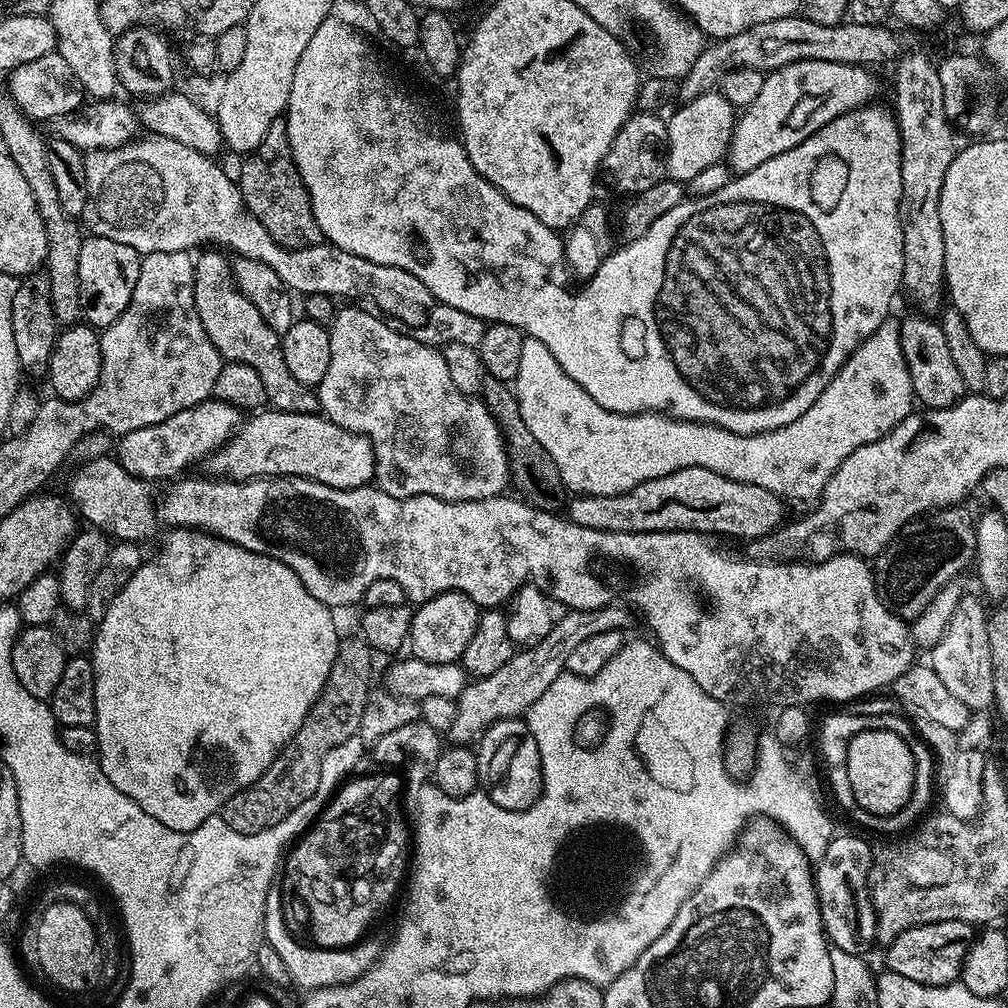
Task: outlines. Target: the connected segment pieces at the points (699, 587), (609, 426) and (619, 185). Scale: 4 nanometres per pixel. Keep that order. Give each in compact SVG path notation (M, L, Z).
M111 455L107 456L99 456L98 458L94 458L93 460L88 460L86 463L79 465L75 469L76 473L72 476L72 500L71 503L73 505L80 504L80 508L78 507L78 512L81 517L84 516L88 519L87 523L91 525L91 527L99 528L101 532L104 533L105 537L111 538L113 541L119 542L121 540L131 540L133 542L145 542L144 540L148 540L152 535L155 534L156 531L159 530L160 524L164 528L164 530L175 530L177 528L195 528L197 532L211 532L213 536L221 536L223 540L229 540L230 542L234 542L238 546L242 546L249 552L257 552L258 554L262 554L263 556L269 556L270 558L274 558L278 562L282 562L286 566L290 566L290 570L294 570L294 574L298 574L298 578L302 582L302 586L306 586L306 590L310 590L310 594L314 594L314 598L318 598L318 602L322 602L328 608L333 610L339 610L339 608L344 608L347 604L357 604L359 605L364 598L364 591L366 590L366 586L370 586L370 582L378 582L378 578L394 578L398 582L398 586L402 586L402 590L404 591L405 597L413 605L419 606L424 604L430 598L434 598L438 594L442 594L443 592L465 592L465 594L473 600L475 604L480 605L481 609L484 610L492 610L497 607L496 605L496 574L498 574L498 568L496 568L496 548L530 548L530 550L516 550L516 554L530 554L530 556L522 556L520 560L522 560L522 564L520 566L514 566L514 586L522 587L523 584L531 583L538 585L540 588L543 588L544 591L549 592L554 598L558 598L569 608L569 610L577 608L578 610L594 610L595 608L601 608L602 606L606 606L607 604L623 604L627 606L629 609L635 610L637 608L640 611L640 616L645 620L646 623L649 624L650 627L656 631L656 637L654 637L655 643L658 645L660 653L663 654L666 658L670 658L670 662L674 662L674 666L678 666L682 670L686 670L690 674L690 678L694 678L694 682L698 682L698 686L702 686L702 690L706 690L706 694L710 694L710 698L714 698L718 702L722 702L725 706L733 706L732 704L741 704L742 707L748 708L751 704L765 704L766 707L772 708L771 710L779 710L782 708L798 708L801 706L809 706L808 704L812 704L815 700L856 700L859 696L864 696L867 692L876 692L879 688L884 688L895 683L895 680L898 679L902 674L906 674L906 670L911 668L914 661L917 659L916 652L918 653L917 645L914 643L912 639L912 634L909 628L909 625L901 618L901 616L895 616L890 609L887 608L882 601L880 601L880 596L876 592L876 577L874 575L874 568L871 563L863 556L853 556L851 554L841 554L839 556L831 556L829 560L817 560L815 562L781 562L778 560L758 560L755 558L749 558L747 555L741 554L741 556L735 556L732 552L724 552L724 548L719 539L713 538L711 535L702 533L702 532L603 532L602 530L590 530L586 526L578 526L574 523L573 520L569 520L565 518L563 515L555 516L555 511L545 510L543 507L535 507L523 499L517 498L512 494L501 494L495 496L494 498L482 498L481 500L439 500L438 498L434 498L433 496L411 496L410 498L402 498L399 500L398 498L394 498L390 494L386 494L379 488L379 486L365 486L363 488L335 488L334 486L326 486L325 484L319 484L318 482L314 482L313 480L305 480L303 476L294 476L291 478L257 478L254 480L226 480L223 478L207 478L208 480L184 480L188 478L180 478L175 481L171 485L172 489L169 490L168 493L165 494L164 497L161 498L160 501L156 504L156 492L154 489L153 481L143 480L140 476L135 476L134 474L130 474L125 468L120 465L119 459L113 458Z
M896 318L884 320L882 326L878 326L878 330L874 330L874 334L870 334L870 338L866 338L852 351L850 358L841 363L838 374L830 382L830 386L826 386L826 390L822 390L822 394L814 402L814 406L810 406L810 410L806 410L806 414L802 414L802 418L798 418L794 422L790 422L781 428L776 428L773 432L759 432L753 436L734 434L730 430L719 428L713 424L699 424L693 420L677 420L675 416L669 416L662 412L627 413L606 410L602 406L598 406L598 402L594 402L594 398L590 398L590 394L586 394L584 385L574 382L574 378L570 378L570 374L566 374L566 370L562 370L562 366L558 366L554 354L548 350L542 342L538 342L538 338L534 338L533 336L527 337L522 342L522 366L518 366L518 374L514 381L514 393L520 402L522 419L526 422L527 429L529 429L537 441L546 448L547 453L553 456L553 462L555 462L560 469L563 487L567 489L569 493L583 494L585 496L617 496L626 490L630 490L634 486L638 486L642 482L646 482L650 478L662 478L666 474L670 474L674 470L682 470L686 466L702 466L706 470L714 470L718 474L722 474L727 480L737 480L738 482L750 482L758 486L766 486L766 490L770 490L785 501L815 501L820 493L824 491L826 482L834 474L834 470L838 470L838 466L846 457L850 454L854 454L854 450L858 446L866 446L870 442L882 438L890 430L894 430L894 426L898 426L898 422L902 422L914 410L912 383L910 382L910 374L908 373L908 360L907 357L902 354L902 346L900 345L900 320Z
M633 111L626 123L618 130L610 150L606 154L602 165L603 175L608 175L608 180L620 192L632 192L639 194L650 190L658 181L666 176L666 149L668 147L668 126L663 115L655 112Z

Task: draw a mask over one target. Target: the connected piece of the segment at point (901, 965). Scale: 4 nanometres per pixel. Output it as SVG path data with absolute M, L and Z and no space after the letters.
M952 920L902 930L898 938L887 941L888 953L884 956L885 962L888 963L885 964L887 971L902 974L902 978L910 978L910 982L922 982L926 986L955 985L964 964L968 932L969 925Z

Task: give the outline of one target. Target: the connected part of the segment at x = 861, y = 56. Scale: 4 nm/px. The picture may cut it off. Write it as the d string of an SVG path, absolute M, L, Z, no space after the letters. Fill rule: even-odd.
M804 14L774 18L770 22L756 24L733 37L722 37L705 43L702 54L694 61L694 66L678 81L678 96L681 101L693 100L698 94L713 91L727 72L737 72L739 68L753 68L765 74L775 68L790 66L799 60L818 62L842 62L873 66L895 61L901 55L900 40L888 29L887 23L878 25L858 25L851 22L839 24L819 24Z

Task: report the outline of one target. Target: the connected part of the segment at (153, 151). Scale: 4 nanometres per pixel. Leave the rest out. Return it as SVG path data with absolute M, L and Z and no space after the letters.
M153 135L150 140L142 140L142 138L135 138L126 144L119 145L116 148L100 148L89 151L84 158L84 165L86 166L86 194L88 201L84 207L84 215L82 217L83 223L86 225L87 231L93 236L101 236L102 238L114 238L114 242L122 242L122 246L130 246L135 252L147 254L150 252L188 252L192 250L195 244L204 244L207 240L213 240L213 245L223 246L225 249L233 248L239 257L248 260L257 260L266 266L270 266L270 270L274 270L274 274L278 274L278 278L282 278L282 282L293 293L312 295L314 293L325 293L327 296L333 298L366 298L376 305L374 305L381 313L387 317L396 319L405 323L405 327L411 328L414 325L422 323L423 316L429 308L435 304L435 300L426 288L424 282L419 281L414 274L409 271L401 270L396 266L383 266L382 263L370 262L369 259L360 258L357 255L350 254L348 251L342 250L340 247L334 247L327 242L315 244L314 247L306 248L287 248L270 238L269 232L266 231L266 226L262 226L262 222L258 222L258 218L254 218L254 214L250 214L250 210L246 206L246 202L240 193L240 185L235 179L232 180L219 168L217 161L210 156L204 156L198 150L191 149L190 146L183 145L182 142L175 141L174 138L162 137Z

